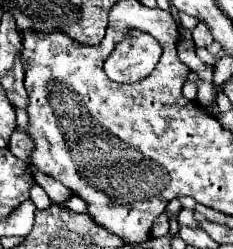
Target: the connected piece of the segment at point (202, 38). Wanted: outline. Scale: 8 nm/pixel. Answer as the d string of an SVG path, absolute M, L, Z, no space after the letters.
M198 22L198 26L192 30L192 40L196 46L210 46L212 34L208 32L208 26L204 22Z

